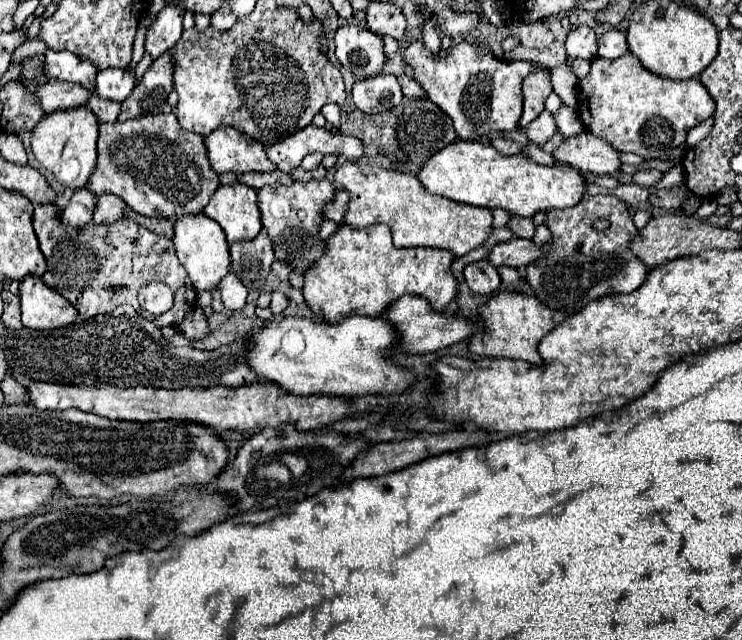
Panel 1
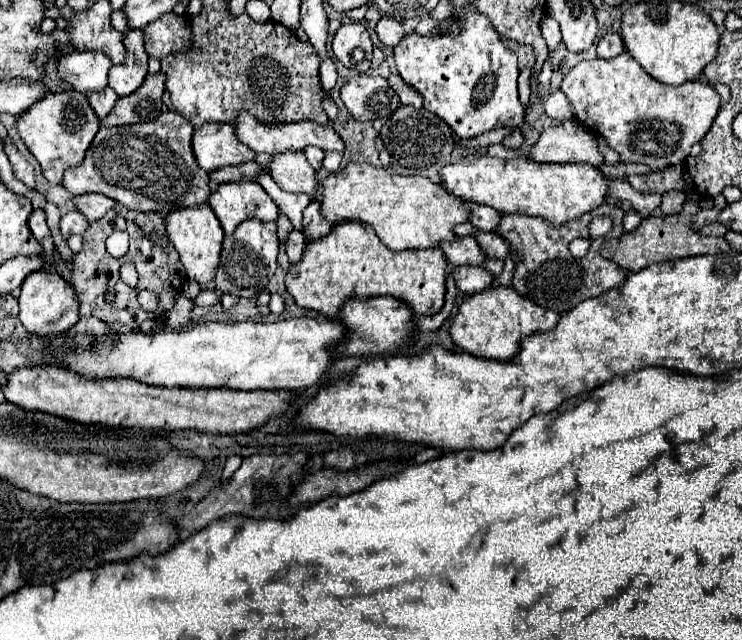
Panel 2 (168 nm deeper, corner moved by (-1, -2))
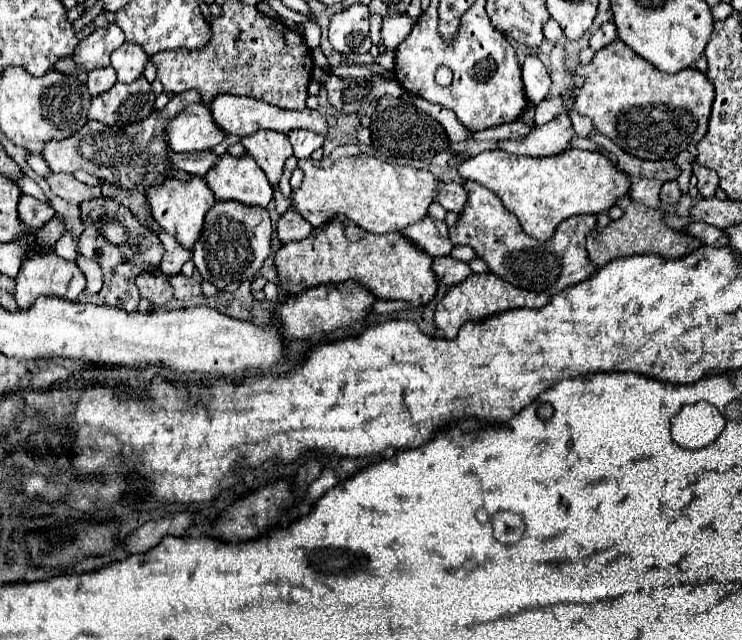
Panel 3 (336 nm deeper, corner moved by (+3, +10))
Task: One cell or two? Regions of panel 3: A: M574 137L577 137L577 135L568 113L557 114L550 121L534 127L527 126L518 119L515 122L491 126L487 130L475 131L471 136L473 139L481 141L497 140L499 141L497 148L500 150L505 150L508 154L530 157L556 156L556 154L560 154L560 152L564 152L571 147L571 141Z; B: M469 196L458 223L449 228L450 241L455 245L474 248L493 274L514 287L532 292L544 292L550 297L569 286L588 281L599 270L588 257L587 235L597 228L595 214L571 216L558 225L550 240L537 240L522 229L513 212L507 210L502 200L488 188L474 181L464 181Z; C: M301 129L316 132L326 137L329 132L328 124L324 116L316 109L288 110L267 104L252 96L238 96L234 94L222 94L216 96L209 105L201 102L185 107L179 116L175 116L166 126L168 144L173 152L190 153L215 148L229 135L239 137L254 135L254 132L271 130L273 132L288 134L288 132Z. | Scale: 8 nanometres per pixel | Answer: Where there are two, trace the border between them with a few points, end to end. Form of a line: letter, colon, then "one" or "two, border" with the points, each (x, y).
A: two, border (532, 127), (527, 134), (521, 137), (499, 141)
B: one
C: two, border (209, 105), (209, 112), (212, 118), (228, 135)

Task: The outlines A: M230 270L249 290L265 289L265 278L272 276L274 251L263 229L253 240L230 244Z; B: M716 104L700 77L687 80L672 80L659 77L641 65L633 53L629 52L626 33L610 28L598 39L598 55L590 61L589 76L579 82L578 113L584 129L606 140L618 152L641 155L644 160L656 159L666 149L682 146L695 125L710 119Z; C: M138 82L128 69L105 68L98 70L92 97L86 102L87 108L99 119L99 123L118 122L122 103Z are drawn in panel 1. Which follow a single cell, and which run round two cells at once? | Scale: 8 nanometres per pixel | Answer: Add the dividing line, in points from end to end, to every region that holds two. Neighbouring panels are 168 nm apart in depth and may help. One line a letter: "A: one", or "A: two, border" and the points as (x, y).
A: one
B: two, border (628, 52), (615, 59), (608, 59), (597, 55)
C: two, border (93, 93), (107, 99), (121, 103)

